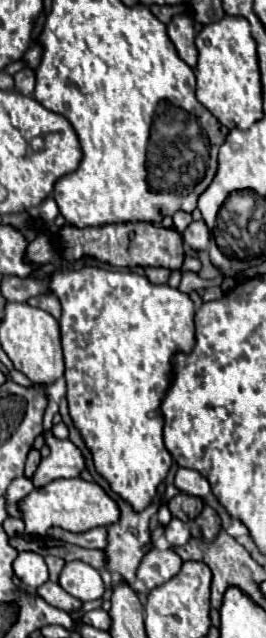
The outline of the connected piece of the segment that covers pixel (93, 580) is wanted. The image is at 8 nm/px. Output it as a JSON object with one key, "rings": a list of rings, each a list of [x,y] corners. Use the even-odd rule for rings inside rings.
{"rings":[[[69,561],[65,563],[61,577],[59,577],[59,585],[73,597],[85,601],[95,601],[101,599],[105,587],[101,581],[101,575],[97,569],[93,569],[89,563],[85,561]]]}

